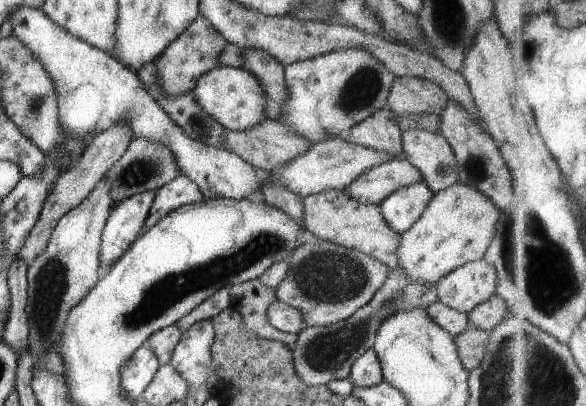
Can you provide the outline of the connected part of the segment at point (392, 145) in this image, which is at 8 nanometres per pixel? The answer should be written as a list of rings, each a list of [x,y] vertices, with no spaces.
[[[384,107],[342,132],[341,137],[353,144],[389,153],[394,159],[402,155],[401,133],[395,114]]]

